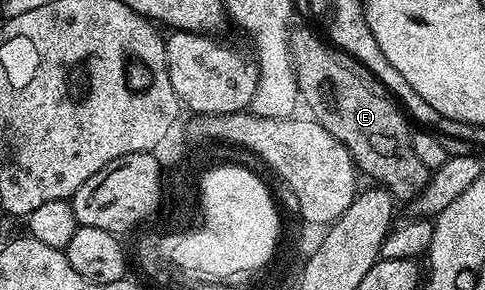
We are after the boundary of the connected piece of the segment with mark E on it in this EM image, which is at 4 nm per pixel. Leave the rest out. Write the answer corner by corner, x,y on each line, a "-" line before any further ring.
299,26
288,33
298,90
310,110
314,110
314,120
350,150
352,161
363,175
365,172
372,179
369,181
387,188
397,201
415,200
426,190
430,170
414,154
412,132
401,105
366,65
349,58
327,39
321,39
310,29

